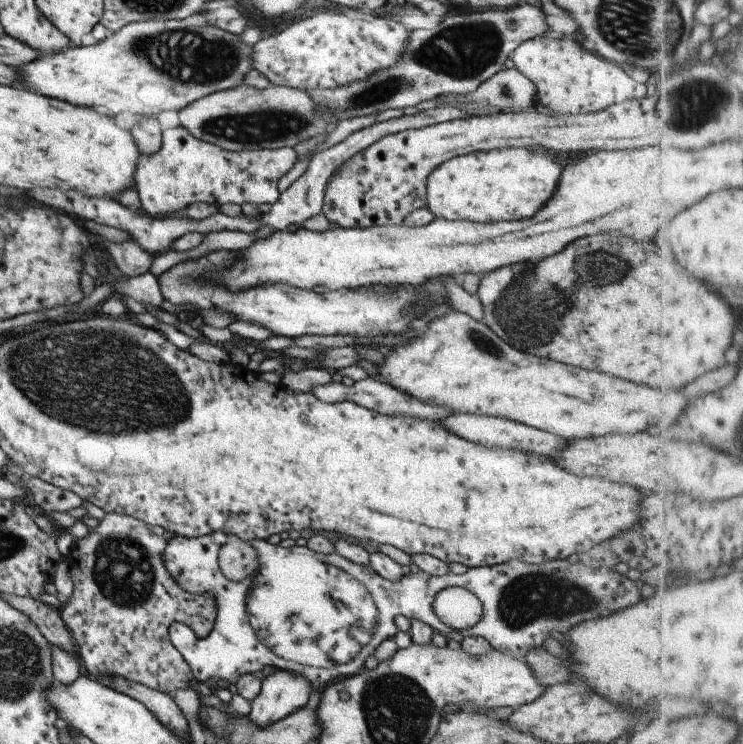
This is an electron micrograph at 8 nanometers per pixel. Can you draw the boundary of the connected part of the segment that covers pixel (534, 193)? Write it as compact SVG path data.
M505 147L489 149L486 151L475 151L464 155L459 155L436 166L425 179L425 200L426 207L433 214L435 219L445 219L448 221L463 221L470 223L498 223L499 221L514 221L528 219L547 199L552 198L552 192L556 191L557 179L560 178L561 168L553 162L552 158L544 154L543 150L531 152L524 147Z

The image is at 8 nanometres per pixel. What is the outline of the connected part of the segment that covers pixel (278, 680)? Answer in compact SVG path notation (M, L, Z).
M275 669L262 678L261 688L250 703L247 718L256 725L267 726L303 708L312 692L310 684L291 671Z

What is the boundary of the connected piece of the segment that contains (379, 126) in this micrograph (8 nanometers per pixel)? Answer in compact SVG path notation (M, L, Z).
M423 106L420 112L417 114L402 115L399 118L393 118L389 120L385 120L383 122L373 123L367 127L359 129L357 131L352 132L347 135L345 139L343 139L340 143L336 144L333 147L327 148L327 150L321 151L320 153L315 154L308 160L308 165L306 170L295 179L289 187L287 187L284 192L281 192L278 196L278 199L271 205L271 208L267 213L261 214L259 218L255 218L255 220L247 220L245 216L239 215L239 217L226 217L221 213L215 213L211 216L207 216L206 218L199 219L197 221L197 226L195 226L195 232L209 232L209 231L220 231L220 230L230 230L230 231L241 231L241 232L254 232L254 230L261 225L270 226L274 231L285 231L289 226L295 226L295 231L298 232L302 228L302 224L304 220L307 220L310 216L315 216L315 214L319 214L322 207L322 200L324 197L324 188L326 187L326 180L330 177L330 174L334 172L334 170L349 157L352 157L353 154L358 153L359 150L364 149L366 146L369 146L372 142L375 142L378 138L382 136L396 133L397 131L402 131L405 129L420 129L423 127L428 127L429 125L434 125L437 123L444 123L447 121L452 121L455 119L465 119L468 117L483 117L483 116L474 116L474 112L469 112L469 110L463 110L461 108L453 107L453 106L443 106L443 107L430 107L426 108Z

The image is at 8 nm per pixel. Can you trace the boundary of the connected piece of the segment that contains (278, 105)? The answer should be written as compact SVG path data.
M241 84L217 91L194 100L177 112L179 126L191 136L226 151L293 148L295 144L328 133L336 126L335 123L327 124L322 114L314 109L307 91L271 84L264 89Z

